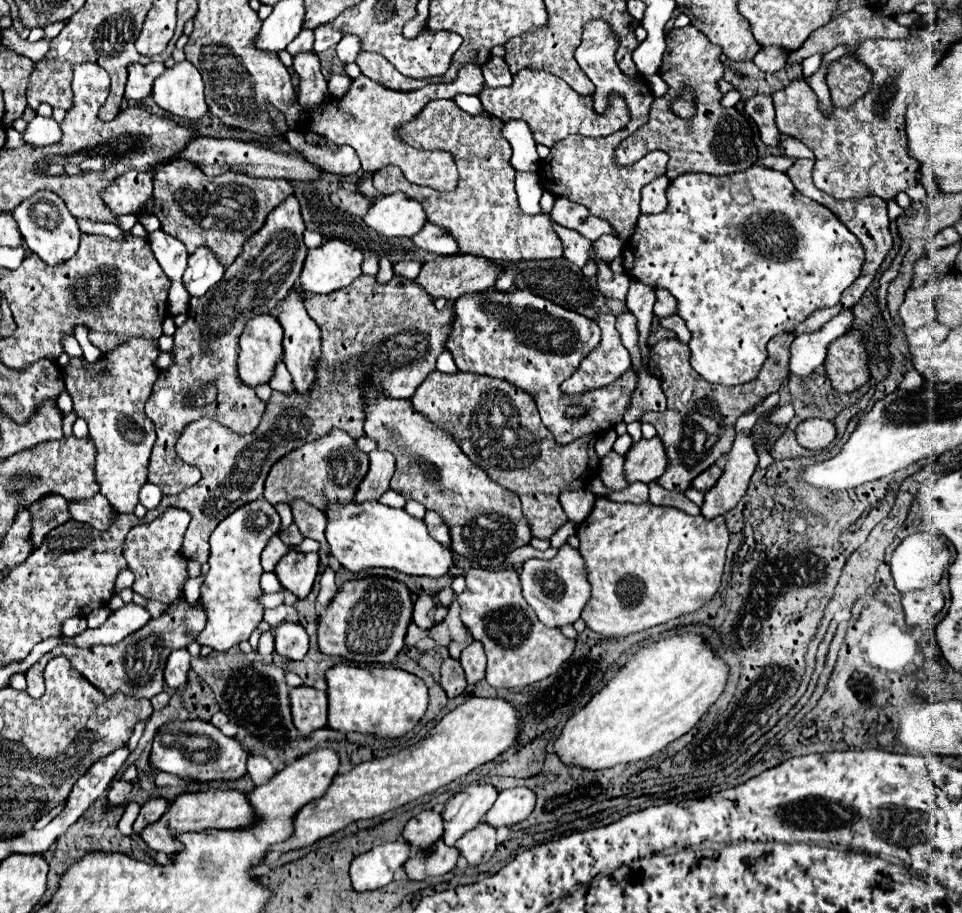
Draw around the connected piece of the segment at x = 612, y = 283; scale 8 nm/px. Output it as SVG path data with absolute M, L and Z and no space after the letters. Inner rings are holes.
M597 262L597 290L603 296L625 300L629 290L629 278L625 274L615 274L605 262Z

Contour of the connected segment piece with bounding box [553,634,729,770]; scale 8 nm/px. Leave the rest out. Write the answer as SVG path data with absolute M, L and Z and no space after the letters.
M675 634L639 648L631 660L597 692L577 714L573 714L553 742L553 752L563 764L585 770L605 770L615 764L651 758L673 740L687 734L701 716L717 702L727 684L727 662L717 656L699 634Z

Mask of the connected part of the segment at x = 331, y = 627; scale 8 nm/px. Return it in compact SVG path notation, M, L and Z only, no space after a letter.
M361 578L361 580L349 580L345 582L337 596L327 606L327 612L323 618L319 618L319 650L329 656L341 656L353 664L367 666L367 664L389 664L397 658L397 654L403 648L405 640L405 628L411 622L413 604L411 604L411 592L403 582L389 580L389 578Z

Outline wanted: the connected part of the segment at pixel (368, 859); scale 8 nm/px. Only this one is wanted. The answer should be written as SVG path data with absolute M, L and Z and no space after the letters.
M399 838L395 842L373 846L369 852L359 854L351 862L351 884L353 890L377 890L393 880L397 868L401 868L411 856L409 844Z

